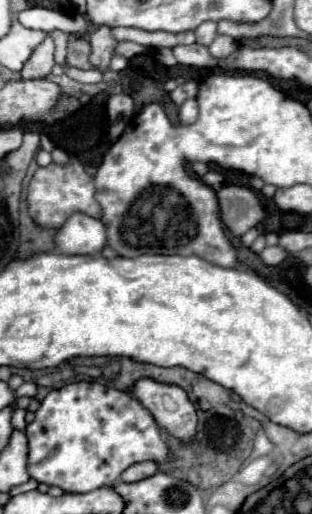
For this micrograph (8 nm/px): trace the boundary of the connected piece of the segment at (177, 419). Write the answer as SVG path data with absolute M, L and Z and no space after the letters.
M139 379L133 395L151 411L155 421L175 439L193 439L197 427L197 411L187 393L177 385Z

